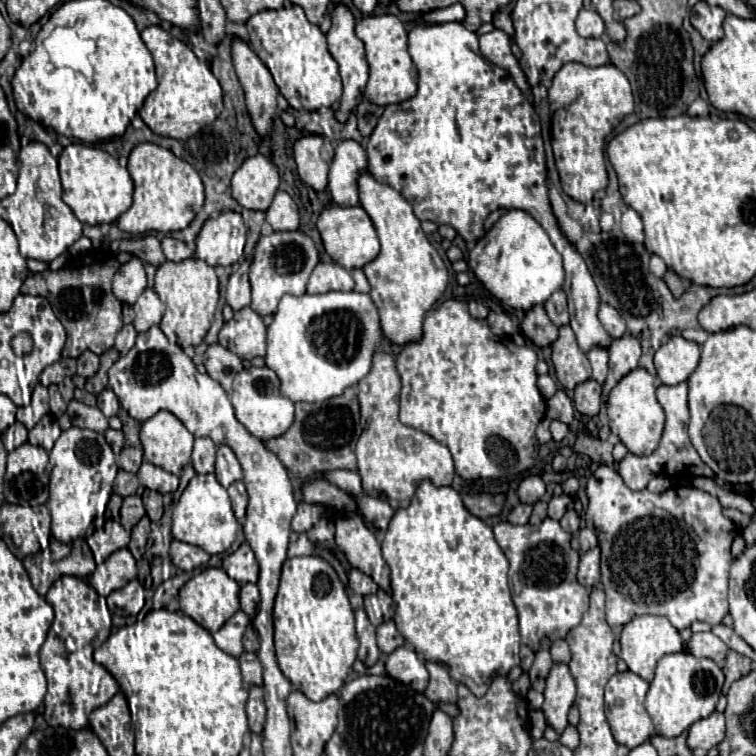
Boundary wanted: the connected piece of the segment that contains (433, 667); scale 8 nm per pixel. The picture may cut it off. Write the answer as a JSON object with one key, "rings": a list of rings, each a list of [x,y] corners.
{"rings":[[[426,661],[426,669],[430,671],[430,685],[426,689],[426,697],[430,697],[430,701],[438,703],[438,701],[448,701],[448,703],[456,703],[456,681],[450,677],[446,665],[442,663],[434,663],[434,661]]]}

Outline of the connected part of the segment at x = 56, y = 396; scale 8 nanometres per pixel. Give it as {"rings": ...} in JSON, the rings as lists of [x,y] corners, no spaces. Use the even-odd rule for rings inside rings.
{"rings":[[[50,385],[50,411],[54,417],[60,417],[66,411],[66,403],[62,401],[56,385]]]}

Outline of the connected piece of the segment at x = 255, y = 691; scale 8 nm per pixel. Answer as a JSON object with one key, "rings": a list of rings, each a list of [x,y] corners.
{"rings":[[[250,687],[248,703],[246,703],[248,725],[252,733],[262,733],[266,723],[266,707],[264,707],[264,691],[262,687]]]}

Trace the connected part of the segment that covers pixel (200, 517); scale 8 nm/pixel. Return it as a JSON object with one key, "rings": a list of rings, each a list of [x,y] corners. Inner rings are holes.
{"rings":[[[214,473],[194,475],[190,479],[188,487],[184,489],[178,505],[174,507],[174,513],[172,513],[172,535],[174,535],[174,539],[196,545],[196,547],[204,549],[206,553],[214,555],[214,553],[226,551],[234,543],[238,529],[240,529],[240,525],[234,517],[232,507],[230,507],[228,493],[216,481]]]}

